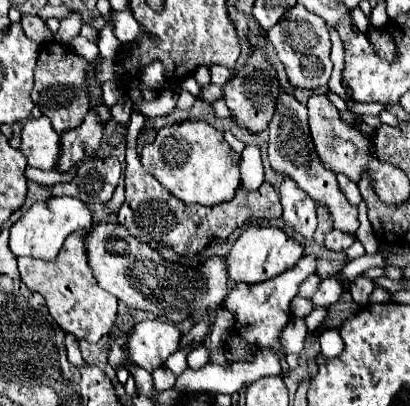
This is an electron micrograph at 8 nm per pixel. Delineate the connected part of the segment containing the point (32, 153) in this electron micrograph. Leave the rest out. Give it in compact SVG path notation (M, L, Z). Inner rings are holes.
M47 116L31 118L21 130L21 146L27 164L41 170L53 170L59 158L59 134L51 128Z

